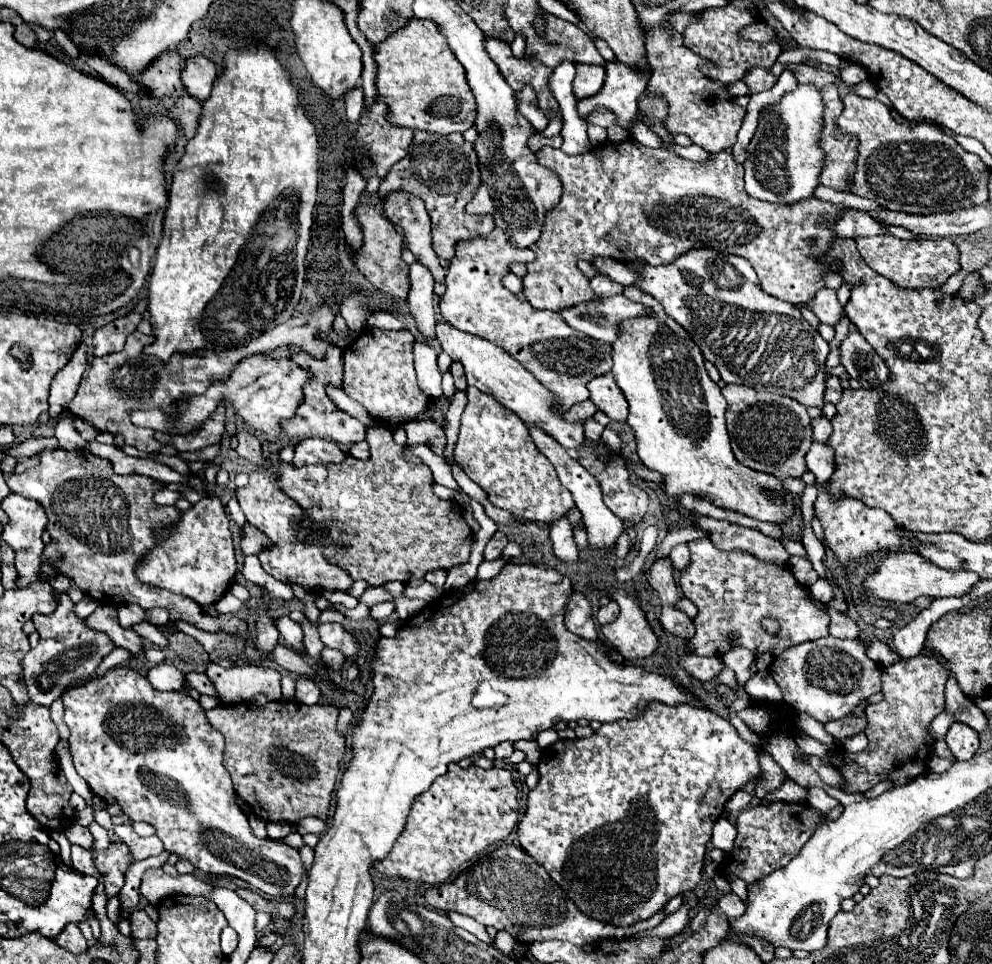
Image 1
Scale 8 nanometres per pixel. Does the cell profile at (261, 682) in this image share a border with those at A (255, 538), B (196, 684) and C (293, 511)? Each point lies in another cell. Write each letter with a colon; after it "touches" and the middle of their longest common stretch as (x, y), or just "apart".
A: apart
B: touches (211, 684)
C: apart

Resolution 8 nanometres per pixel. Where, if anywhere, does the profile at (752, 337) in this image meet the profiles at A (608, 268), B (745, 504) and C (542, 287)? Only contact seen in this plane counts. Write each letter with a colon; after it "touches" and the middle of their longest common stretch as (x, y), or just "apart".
A: touches (632, 272)
B: touches (672, 318)
C: touches (724, 252)

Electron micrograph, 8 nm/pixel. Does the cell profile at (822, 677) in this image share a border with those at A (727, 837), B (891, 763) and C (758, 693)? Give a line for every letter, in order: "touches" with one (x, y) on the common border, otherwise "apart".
A: apart
B: touches (881, 678)
C: touches (777, 685)

